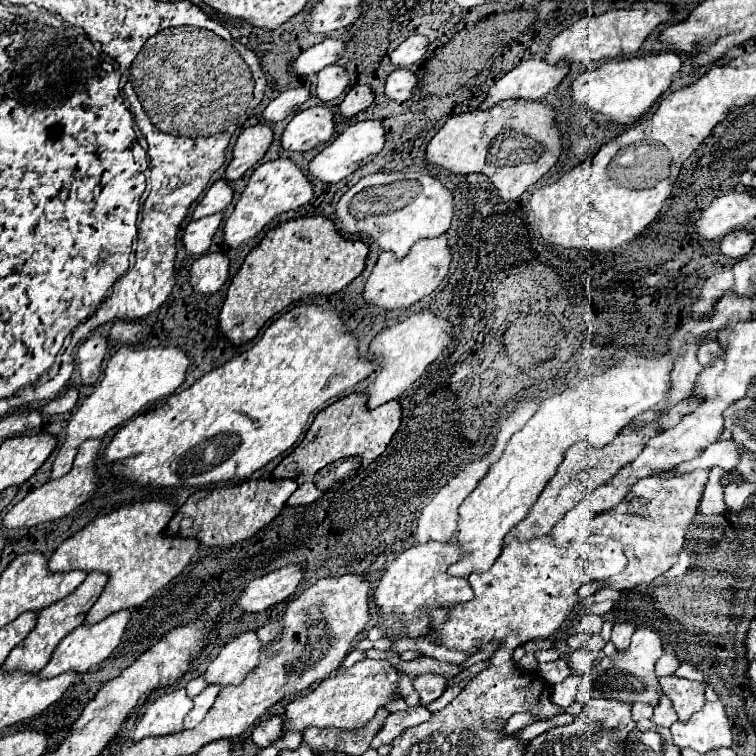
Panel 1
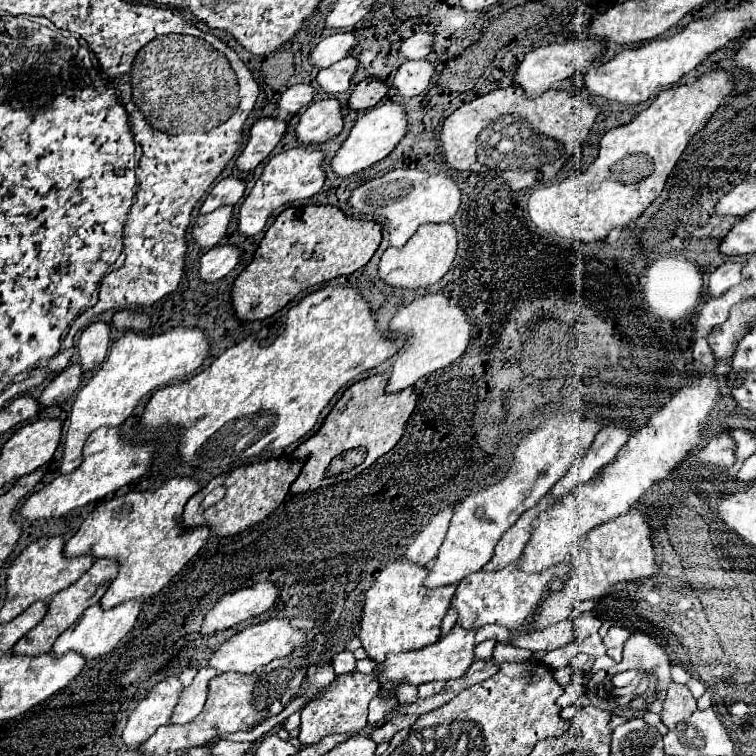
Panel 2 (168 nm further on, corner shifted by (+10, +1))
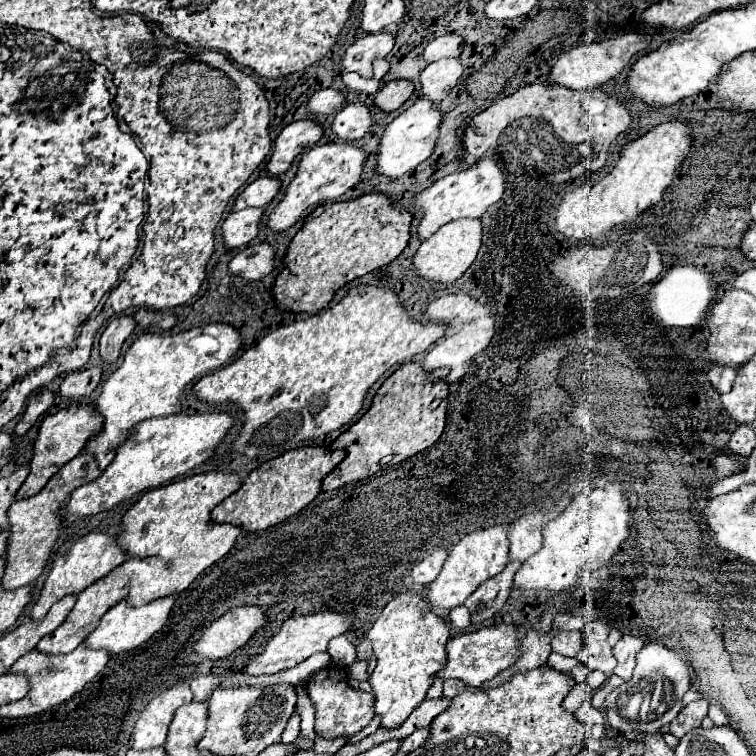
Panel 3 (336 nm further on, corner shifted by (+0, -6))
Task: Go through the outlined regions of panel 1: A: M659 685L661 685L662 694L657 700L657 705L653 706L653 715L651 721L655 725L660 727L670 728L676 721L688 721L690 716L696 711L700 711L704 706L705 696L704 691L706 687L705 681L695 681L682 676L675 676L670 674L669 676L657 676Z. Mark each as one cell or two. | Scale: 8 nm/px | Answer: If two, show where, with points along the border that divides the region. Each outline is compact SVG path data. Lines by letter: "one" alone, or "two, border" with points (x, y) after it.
A: two, border (663, 692), (671, 702), (679, 719)

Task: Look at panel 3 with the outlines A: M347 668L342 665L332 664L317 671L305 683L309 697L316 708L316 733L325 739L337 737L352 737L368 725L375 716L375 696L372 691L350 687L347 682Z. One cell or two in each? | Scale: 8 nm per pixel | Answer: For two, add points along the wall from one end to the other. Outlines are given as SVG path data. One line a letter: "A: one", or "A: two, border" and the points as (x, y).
A: one

